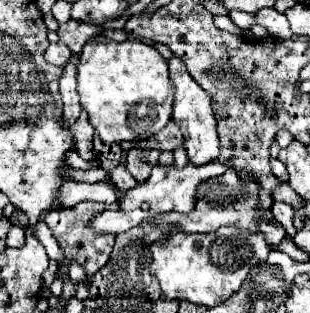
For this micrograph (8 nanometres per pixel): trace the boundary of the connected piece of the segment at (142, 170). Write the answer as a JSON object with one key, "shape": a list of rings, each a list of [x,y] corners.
{"shape":[[[132,148],[128,150],[128,156],[126,156],[126,168],[138,182],[144,182],[150,176],[150,170],[158,164],[158,156],[160,156],[158,150]]]}

